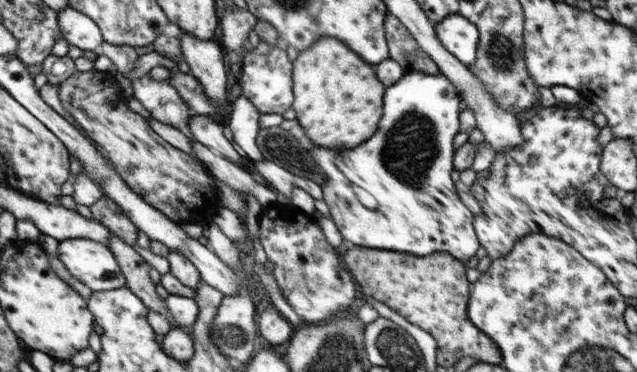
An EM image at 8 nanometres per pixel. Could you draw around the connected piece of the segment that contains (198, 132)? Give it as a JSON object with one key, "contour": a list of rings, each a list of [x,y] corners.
{"contour":[[[193,113],[188,120],[187,128],[190,130],[191,140],[202,143],[214,153],[238,165],[244,165],[245,160],[233,149],[233,143],[222,133],[223,122]]]}

